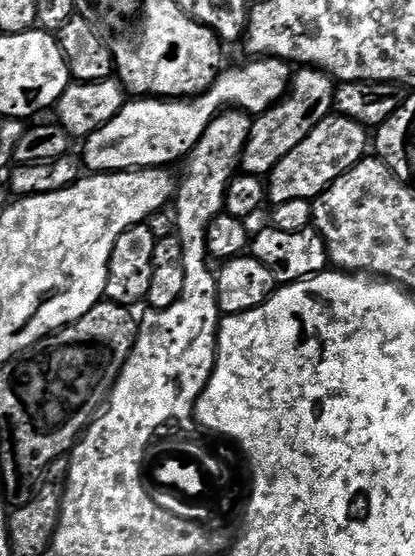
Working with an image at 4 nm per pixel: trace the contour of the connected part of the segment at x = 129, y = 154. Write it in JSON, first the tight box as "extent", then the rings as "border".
{"extent":[80,99,196,173],"border":[[[130,99],[123,105],[104,127],[92,131],[82,142],[80,156],[83,166],[90,173],[119,173],[133,169],[161,169],[174,167],[178,160],[189,158],[194,150],[196,129],[194,133],[194,104],[190,99]]]}

